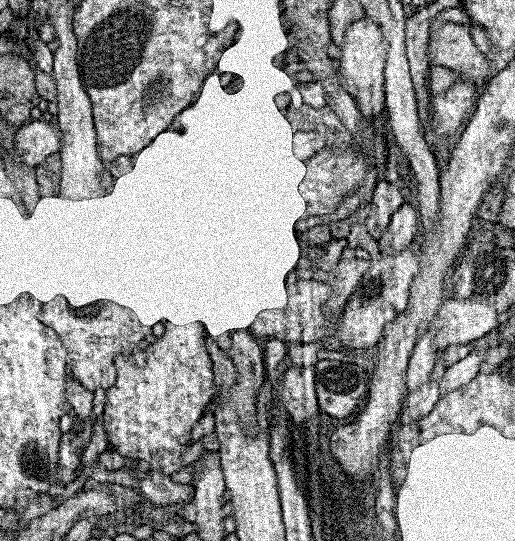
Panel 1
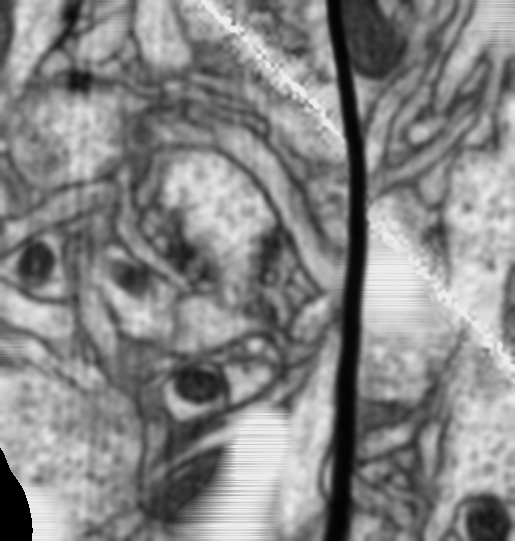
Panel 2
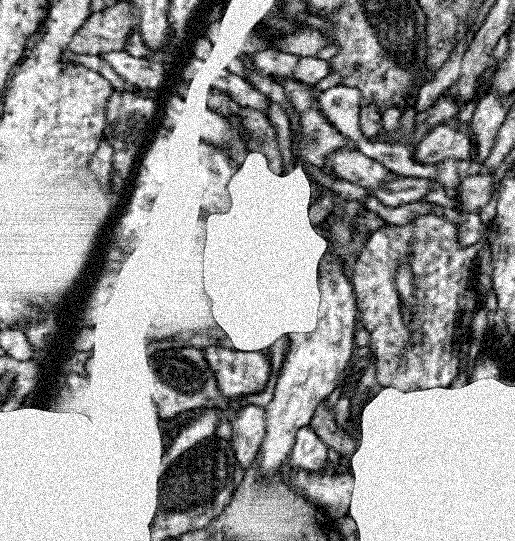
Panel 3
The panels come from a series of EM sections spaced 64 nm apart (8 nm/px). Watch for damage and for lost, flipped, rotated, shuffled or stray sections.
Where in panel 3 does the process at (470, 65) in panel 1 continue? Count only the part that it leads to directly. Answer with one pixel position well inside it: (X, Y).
(105, 35)

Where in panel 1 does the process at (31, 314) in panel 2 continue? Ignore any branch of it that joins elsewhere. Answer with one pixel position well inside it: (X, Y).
(457, 322)

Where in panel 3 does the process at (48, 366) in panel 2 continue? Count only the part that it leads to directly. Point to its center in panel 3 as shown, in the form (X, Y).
(12, 340)

